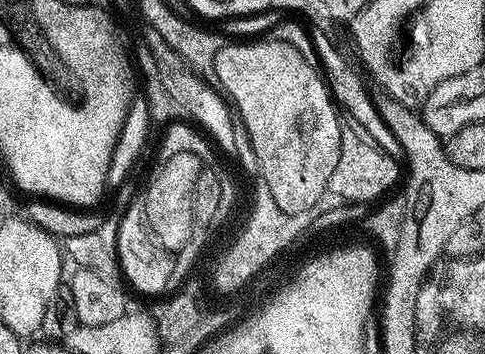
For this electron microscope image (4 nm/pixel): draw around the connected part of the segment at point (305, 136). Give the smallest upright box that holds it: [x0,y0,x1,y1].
[214,40,343,214]

